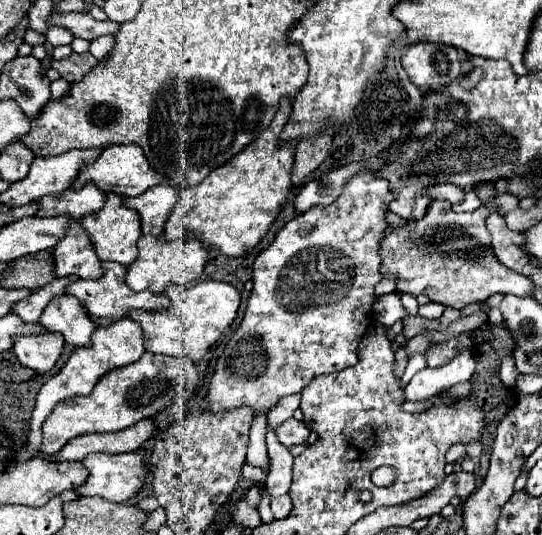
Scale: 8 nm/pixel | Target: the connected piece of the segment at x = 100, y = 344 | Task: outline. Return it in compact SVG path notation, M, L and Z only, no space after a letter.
M121 318L105 328L97 328L91 336L91 342L93 346L89 348L75 348L73 354L69 356L67 364L55 374L51 376L39 390L37 394L37 404L35 404L35 410L33 410L33 416L31 416L31 430L29 430L29 444L27 444L27 452L19 452L17 454L17 460L19 462L25 462L33 456L37 456L37 452L41 450L41 424L45 422L45 418L49 416L49 412L55 408L57 402L65 400L65 398L71 398L71 396L87 396L91 394L93 386L97 384L97 380L115 370L115 368L121 368L125 364L133 364L141 358L141 354L145 352L143 348L143 330L137 322L133 322L131 318Z

